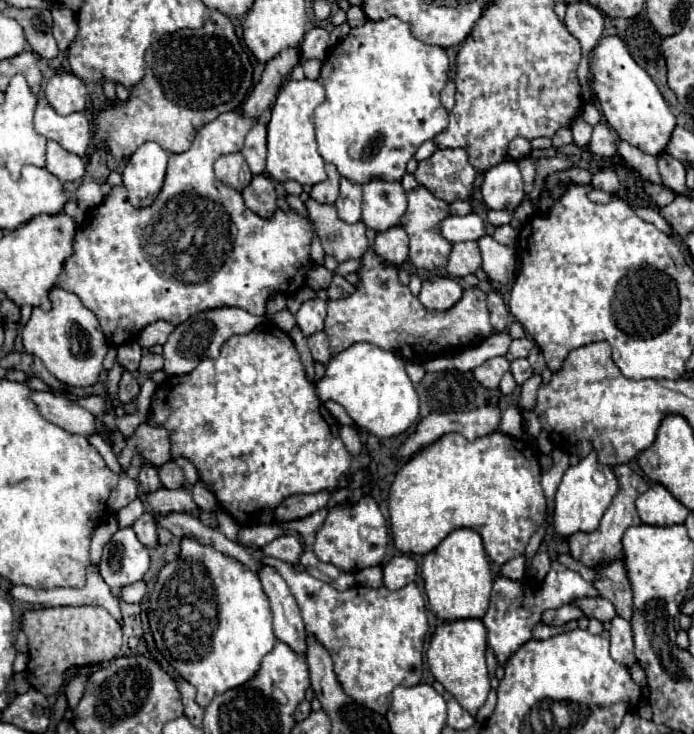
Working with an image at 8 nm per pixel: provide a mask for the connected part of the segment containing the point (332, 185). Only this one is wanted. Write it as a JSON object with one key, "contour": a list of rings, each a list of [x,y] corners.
{"contour":[[[326,164],[326,174],[328,174],[328,178],[326,178],[324,182],[312,186],[310,196],[312,196],[316,202],[322,202],[322,204],[334,204],[336,198],[338,198],[340,174],[338,174],[338,170],[336,170],[334,164]]]}

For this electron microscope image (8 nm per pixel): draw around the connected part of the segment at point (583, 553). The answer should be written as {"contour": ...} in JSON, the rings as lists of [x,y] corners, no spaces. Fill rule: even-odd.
{"contour":[[[620,464],[614,470],[616,470],[616,476],[620,480],[620,490],[614,496],[610,508],[604,512],[604,516],[600,520],[600,526],[596,530],[592,530],[592,532],[576,532],[576,534],[572,534],[568,538],[568,546],[570,546],[572,558],[576,558],[578,562],[582,562],[588,568],[594,568],[594,566],[600,566],[600,564],[608,564],[612,560],[622,560],[622,556],[624,556],[622,536],[624,536],[626,528],[642,524],[642,520],[640,520],[640,516],[636,512],[634,502],[636,502],[636,498],[640,494],[644,494],[650,488],[650,484],[640,474],[636,474],[630,466],[626,466],[626,464]]]}

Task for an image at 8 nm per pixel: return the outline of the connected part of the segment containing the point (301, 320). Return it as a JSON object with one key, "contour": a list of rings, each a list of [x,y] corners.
{"contour":[[[320,298],[304,302],[296,312],[296,324],[306,338],[324,328],[324,318],[326,318],[326,302]]]}

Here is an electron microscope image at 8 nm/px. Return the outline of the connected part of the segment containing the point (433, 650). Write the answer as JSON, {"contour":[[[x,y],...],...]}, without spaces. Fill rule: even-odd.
{"contour":[[[468,618],[468,620],[454,620],[440,624],[428,644],[428,666],[434,678],[460,702],[464,710],[468,710],[472,716],[478,712],[478,708],[486,702],[486,696],[490,692],[490,680],[486,670],[486,628],[482,620]]]}

